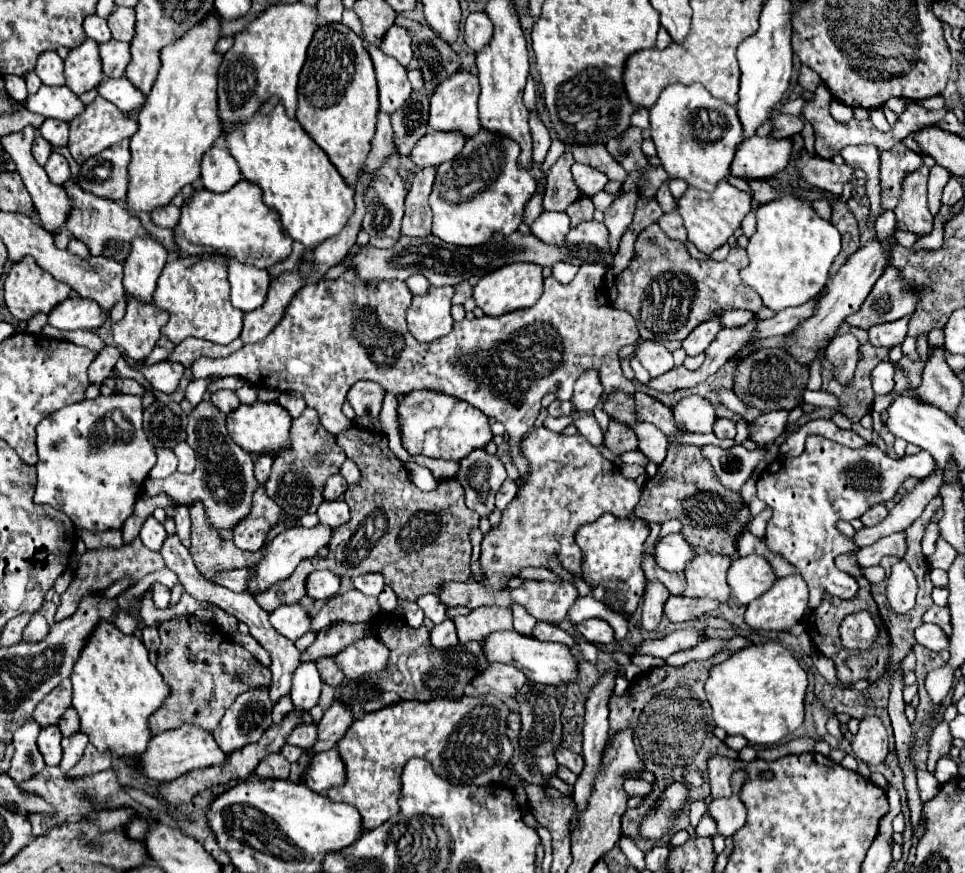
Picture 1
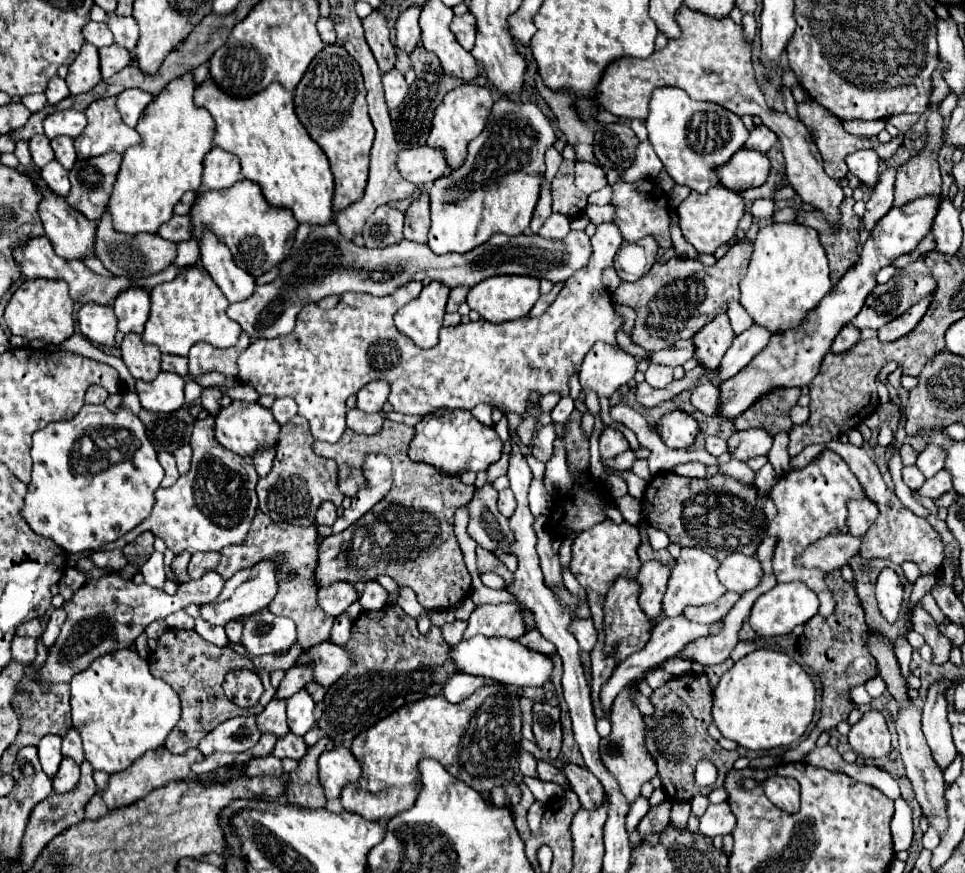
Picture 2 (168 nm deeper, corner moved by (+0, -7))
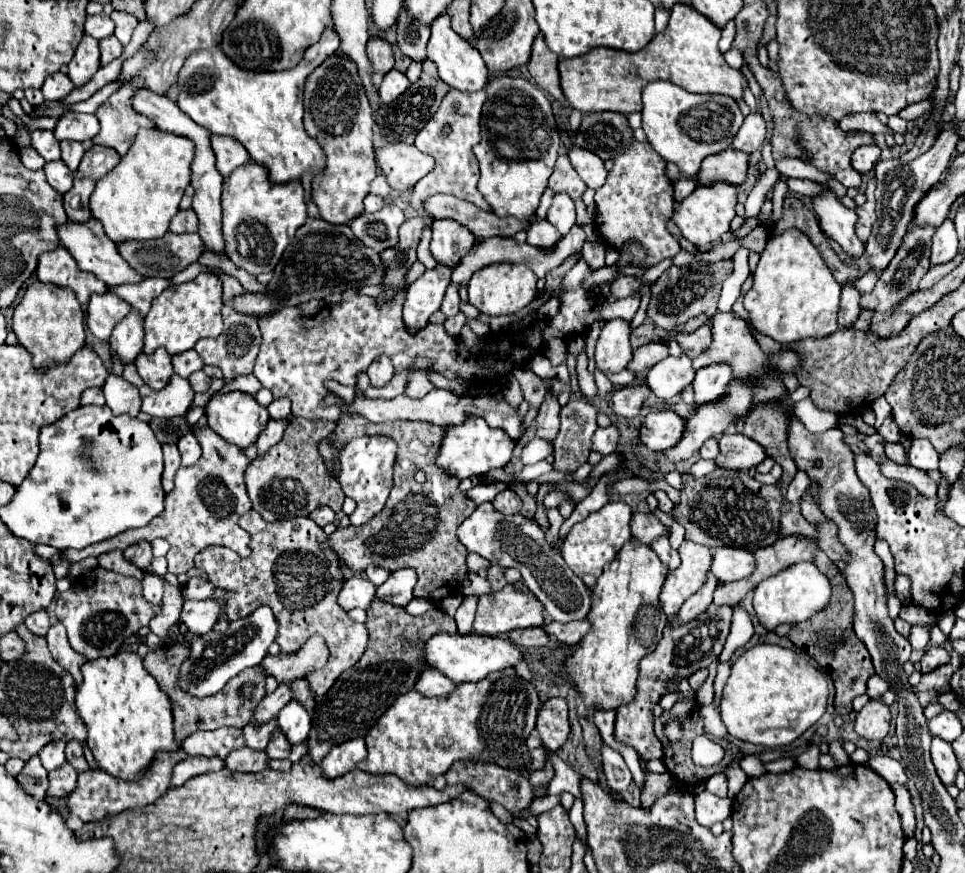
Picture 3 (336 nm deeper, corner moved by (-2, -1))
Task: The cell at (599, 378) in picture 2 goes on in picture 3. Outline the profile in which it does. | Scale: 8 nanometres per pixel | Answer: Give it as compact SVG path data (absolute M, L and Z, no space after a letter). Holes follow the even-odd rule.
M624 319L606 321L596 343L596 369L602 373L618 373L628 367L632 359L630 345L630 323Z

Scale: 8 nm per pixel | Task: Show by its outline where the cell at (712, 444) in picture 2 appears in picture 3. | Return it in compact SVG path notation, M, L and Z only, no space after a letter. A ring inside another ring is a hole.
M708 439L708 441L702 445L702 449L700 449L700 457L702 457L702 459L716 459L718 451L720 451L718 441L716 441L716 439Z

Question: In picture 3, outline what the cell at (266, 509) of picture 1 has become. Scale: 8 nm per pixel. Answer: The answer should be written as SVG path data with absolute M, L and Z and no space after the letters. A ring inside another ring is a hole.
M248 511L240 517L240 527L252 537L252 553L246 559L240 559L238 553L226 547L208 547L196 555L196 567L222 589L224 611L230 621L250 615L260 605L270 607L280 623L276 643L282 653L294 653L312 635L324 637L330 649L330 659L322 671L314 671L306 677L314 695L320 697L332 687L342 671L350 669L362 657L368 643L366 627L354 623L336 603L344 583L338 557L326 547L326 533L310 517L266 523L256 511Z

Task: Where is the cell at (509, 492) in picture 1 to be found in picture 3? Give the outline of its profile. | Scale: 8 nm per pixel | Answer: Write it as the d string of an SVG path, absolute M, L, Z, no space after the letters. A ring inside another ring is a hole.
M508 487L508 489L504 489L504 491L500 491L496 497L494 497L494 507L498 509L498 511L502 511L502 513L506 513L506 515L510 515L510 513L518 513L520 511L520 507L522 507L522 499Z

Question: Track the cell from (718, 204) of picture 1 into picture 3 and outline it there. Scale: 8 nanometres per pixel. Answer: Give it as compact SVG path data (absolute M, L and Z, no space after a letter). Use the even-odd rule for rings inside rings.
M712 183L712 185L698 185L694 189L692 195L688 195L682 203L680 209L674 213L674 223L678 225L678 229L682 231L682 237L692 241L694 245L712 245L716 243L728 229L730 229L730 221L736 217L736 207L738 203L738 195L736 195L736 187L730 183Z

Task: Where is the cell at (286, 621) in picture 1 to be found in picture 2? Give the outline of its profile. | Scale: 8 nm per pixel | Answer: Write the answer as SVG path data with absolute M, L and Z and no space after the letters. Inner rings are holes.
M268 609L244 617L242 627L240 645L246 649L248 659L260 657L264 653L288 651L296 641L294 621L272 615Z

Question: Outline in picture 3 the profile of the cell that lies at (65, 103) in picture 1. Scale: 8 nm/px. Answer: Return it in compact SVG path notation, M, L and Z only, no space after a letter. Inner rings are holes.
M68 111L66 115L62 115L58 119L54 135L56 135L58 141L70 139L70 141L84 143L84 141L90 141L98 131L100 131L100 123L94 115Z

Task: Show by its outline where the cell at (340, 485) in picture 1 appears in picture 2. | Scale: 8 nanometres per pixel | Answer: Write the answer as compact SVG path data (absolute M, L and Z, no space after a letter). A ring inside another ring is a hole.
M326 501L324 505L320 505L320 509L318 509L318 513L316 513L316 525L332 525L334 521L336 521L336 507L330 503L330 501Z

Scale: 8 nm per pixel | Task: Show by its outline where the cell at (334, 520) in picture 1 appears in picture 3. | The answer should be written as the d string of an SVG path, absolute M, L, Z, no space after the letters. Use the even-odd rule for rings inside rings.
M374 435L374 437L362 437L362 439L352 439L342 451L340 451L340 465L342 471L338 475L338 481L342 485L342 491L346 497L352 497L358 507L350 515L352 525L364 525L370 521L376 513L382 511L390 487L392 487L392 467L396 459L396 443L388 437Z

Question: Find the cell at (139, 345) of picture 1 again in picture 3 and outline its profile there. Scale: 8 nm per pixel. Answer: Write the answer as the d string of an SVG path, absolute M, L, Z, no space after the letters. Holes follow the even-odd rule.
M156 349L152 355L146 355L146 353L138 355L134 365L140 377L144 379L144 383L150 385L152 389L162 389L168 383L170 375L174 373L170 355L164 349Z

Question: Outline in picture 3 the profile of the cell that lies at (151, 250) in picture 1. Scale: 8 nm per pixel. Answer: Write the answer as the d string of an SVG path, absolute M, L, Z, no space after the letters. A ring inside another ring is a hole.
M130 309L130 315L118 323L110 337L110 351L118 353L122 363L132 363L136 355L142 351L142 335L144 335L144 317L138 311Z

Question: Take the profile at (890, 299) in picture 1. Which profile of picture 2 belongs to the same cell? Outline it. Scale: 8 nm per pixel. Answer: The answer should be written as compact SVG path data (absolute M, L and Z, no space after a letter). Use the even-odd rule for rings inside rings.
M922 253L918 257L918 263L914 267L908 269L898 269L896 275L884 283L884 285L876 285L874 291L868 295L868 299L864 301L864 307L860 309L860 313L856 315L856 319L852 319L852 325L856 325L858 329L880 329L882 325L890 323L894 317L900 317L906 309L910 309L920 297L924 297L924 293L934 293L936 289L936 281L932 277L932 273L926 269L924 265L924 257L926 253Z

